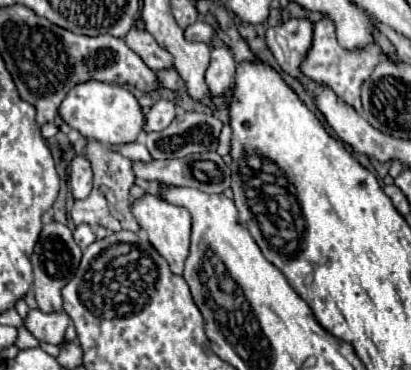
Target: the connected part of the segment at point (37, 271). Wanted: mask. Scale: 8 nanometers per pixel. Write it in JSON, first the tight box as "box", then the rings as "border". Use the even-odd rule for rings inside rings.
{"box":[30,221,82,313],"border":[[[58,221],[46,223],[40,231],[40,237],[36,241],[34,253],[30,255],[32,267],[34,267],[34,283],[32,283],[32,291],[38,303],[38,309],[42,309],[44,313],[52,313],[52,311],[62,311],[62,287],[74,277],[78,263],[82,257],[82,249],[76,245],[76,241],[72,239],[72,231]]]}

